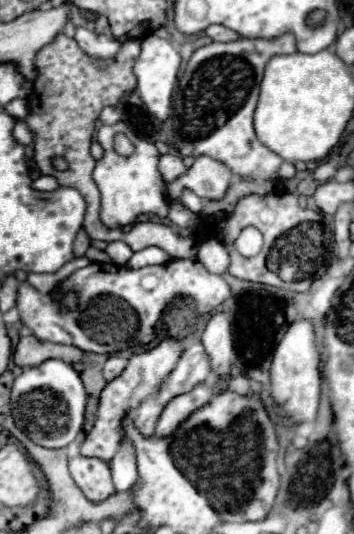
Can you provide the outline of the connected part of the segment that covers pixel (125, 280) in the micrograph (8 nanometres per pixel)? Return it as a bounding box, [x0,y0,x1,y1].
[16,260,230,354]

